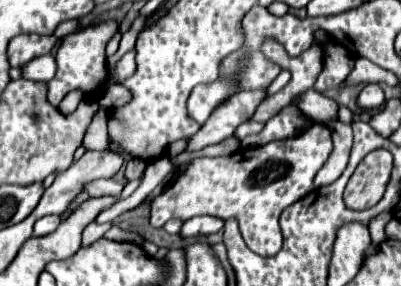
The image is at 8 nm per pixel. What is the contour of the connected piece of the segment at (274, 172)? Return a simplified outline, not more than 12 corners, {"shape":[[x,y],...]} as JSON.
{"shape":[[332,133],[192,159],[150,225],[236,217],[246,245],[282,249],[280,213],[312,191]]}

